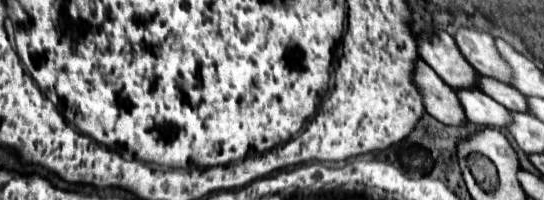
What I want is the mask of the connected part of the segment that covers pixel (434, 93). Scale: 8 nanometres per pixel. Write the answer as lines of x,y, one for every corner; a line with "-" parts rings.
426,62
416,64
416,86
424,96
424,104
430,116
446,126
464,126
466,116
460,100
456,100
456,90
450,88

